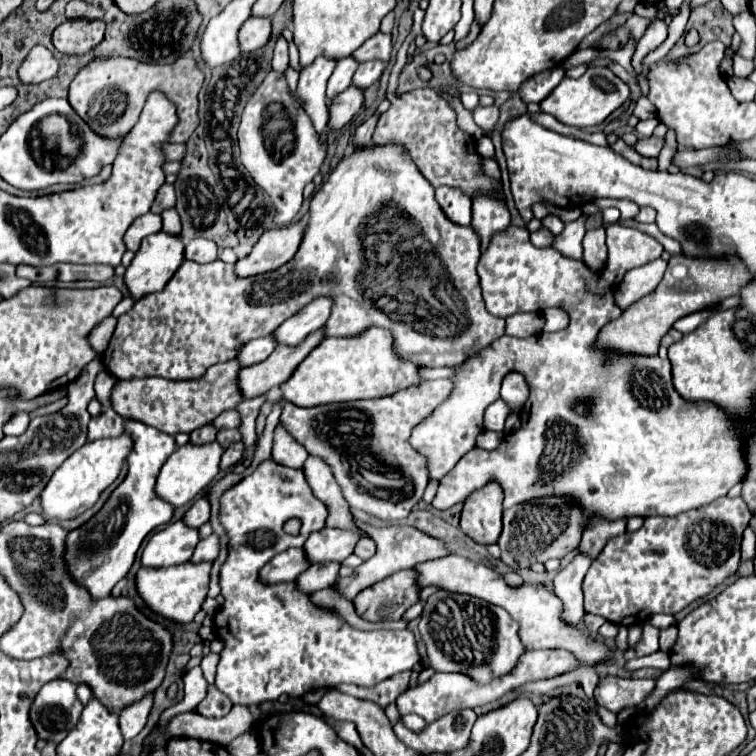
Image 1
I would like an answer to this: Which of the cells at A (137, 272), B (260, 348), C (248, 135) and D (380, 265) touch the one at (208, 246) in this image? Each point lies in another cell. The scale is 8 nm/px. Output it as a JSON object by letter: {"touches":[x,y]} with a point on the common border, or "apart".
{"A":{"touches":[184,250]},"B":"apart","C":"apart","D":{"touches":[200,263]}}

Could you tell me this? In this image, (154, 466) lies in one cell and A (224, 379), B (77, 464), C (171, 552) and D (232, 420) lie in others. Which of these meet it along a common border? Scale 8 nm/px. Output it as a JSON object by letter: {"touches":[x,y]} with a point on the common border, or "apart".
{"A":{"touches":[151,426]},"B":{"touches":[131,444]},"C":{"touches":[160,527]},"D":"apart"}

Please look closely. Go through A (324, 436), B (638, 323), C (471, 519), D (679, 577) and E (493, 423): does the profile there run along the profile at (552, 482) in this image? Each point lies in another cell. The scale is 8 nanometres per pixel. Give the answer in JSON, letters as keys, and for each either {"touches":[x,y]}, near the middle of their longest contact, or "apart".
{"A":{"touches":[418,424]},"B":{"touches":[616,350]},"C":{"touches":[484,485]},"D":{"touches":[687,509]},"E":{"touches":[484,412]}}

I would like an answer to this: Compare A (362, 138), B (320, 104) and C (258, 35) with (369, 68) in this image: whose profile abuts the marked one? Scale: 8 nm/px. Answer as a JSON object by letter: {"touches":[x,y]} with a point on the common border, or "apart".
{"A":"apart","B":"apart","C":"apart"}

